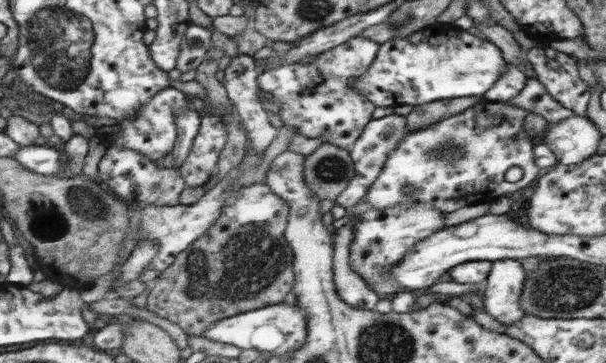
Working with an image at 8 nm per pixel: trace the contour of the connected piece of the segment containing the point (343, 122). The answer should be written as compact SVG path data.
M358 35L323 52L311 64L290 64L261 73L260 87L285 103L283 124L294 127L299 134L322 137L327 143L350 150L366 130L376 107L355 88L354 78L369 71L379 50L379 43Z

